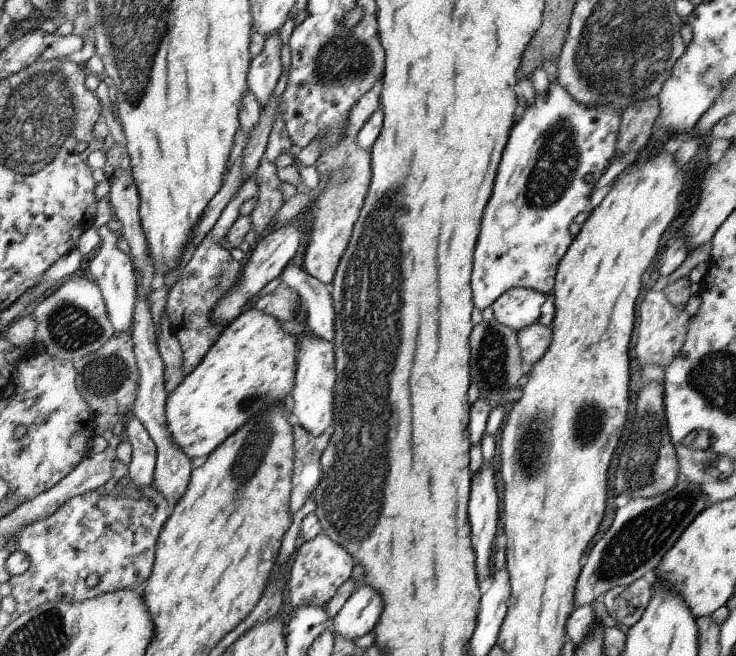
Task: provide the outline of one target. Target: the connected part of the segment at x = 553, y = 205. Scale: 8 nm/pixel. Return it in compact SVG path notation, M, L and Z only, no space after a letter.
M558 81L551 82L546 92L536 95L534 102L526 106L526 110L520 116L520 120L512 126L508 144L506 144L504 154L502 154L500 168L498 168L498 174L496 174L494 194L492 194L488 206L486 206L486 212L484 212L484 218L482 218L482 232L480 232L480 238L478 238L478 244L476 244L474 268L472 268L472 292L474 292L474 304L476 304L476 308L483 311L485 308L490 307L501 294L504 294L504 292L512 287L526 287L539 290L546 294L546 296L553 294L559 262L564 254L566 254L570 244L573 243L568 227L578 215L588 213L591 209L590 198L594 186L600 180L600 176L606 172L615 156L622 113L623 111L618 107L591 108L588 105L580 104L571 97L571 94Z

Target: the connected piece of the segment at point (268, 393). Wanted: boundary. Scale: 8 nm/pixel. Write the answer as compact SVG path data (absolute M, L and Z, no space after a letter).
M256 308L240 313L223 328L201 363L168 393L166 428L175 446L189 459L209 457L256 414L278 405L292 410L300 338L284 333L281 324Z

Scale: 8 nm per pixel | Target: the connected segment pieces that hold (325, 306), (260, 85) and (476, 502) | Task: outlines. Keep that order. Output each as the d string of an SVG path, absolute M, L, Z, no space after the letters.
M292 261L281 272L281 280L293 288L306 311L307 326L317 337L332 341L335 335L335 308L331 292L333 285L322 284Z
M279 31L270 33L264 38L261 53L253 60L249 70L249 87L257 92L257 99L261 108L271 97L271 90L276 88L276 83L283 72L280 50L282 38Z
M492 463L483 465L472 476L472 492L470 492L470 524L472 524L472 546L475 552L475 565L478 580L490 576L494 554L494 538L498 530L498 490L496 490L496 474Z

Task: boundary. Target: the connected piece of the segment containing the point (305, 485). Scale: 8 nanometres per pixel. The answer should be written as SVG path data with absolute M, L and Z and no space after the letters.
M293 421L293 433L296 439L296 454L292 479L292 498L290 512L300 518L306 501L313 496L322 478L321 456L325 452L333 434L333 426L320 436L310 434Z

